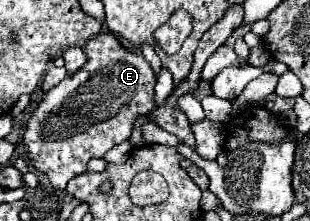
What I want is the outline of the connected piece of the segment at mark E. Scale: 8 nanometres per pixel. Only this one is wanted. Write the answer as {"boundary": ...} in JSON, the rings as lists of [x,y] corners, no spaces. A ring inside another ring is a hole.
{"boundary":[[[100,33],[92,37],[84,47],[84,51],[88,55],[86,65],[76,75],[66,75],[62,83],[58,83],[48,91],[48,95],[40,101],[40,105],[32,113],[24,133],[24,145],[28,157],[32,159],[32,165],[38,171],[46,173],[52,187],[60,191],[66,189],[66,183],[74,175],[86,171],[86,163],[92,157],[104,157],[104,153],[110,151],[114,145],[126,141],[132,135],[132,123],[138,115],[148,115],[154,109],[156,77],[142,55],[126,51],[118,43],[118,39],[110,33]]]}

